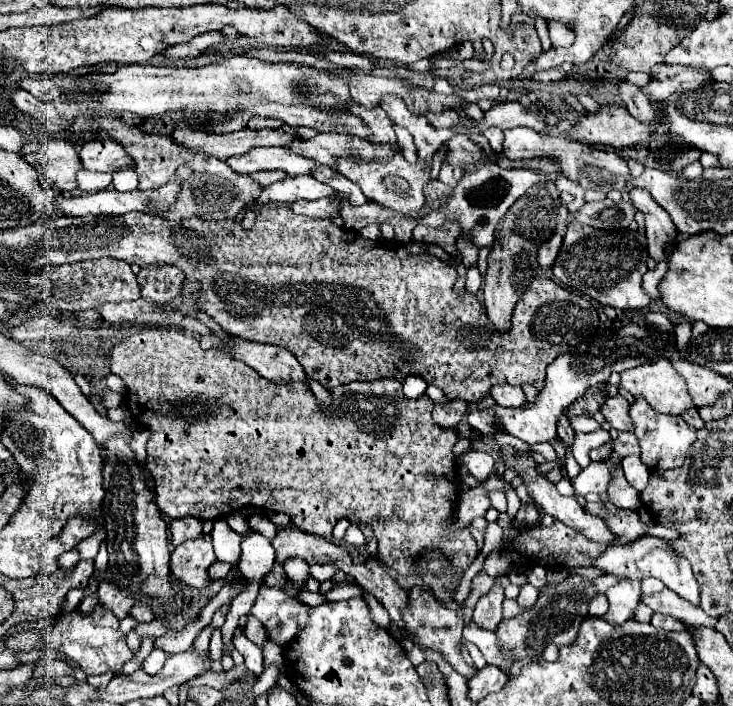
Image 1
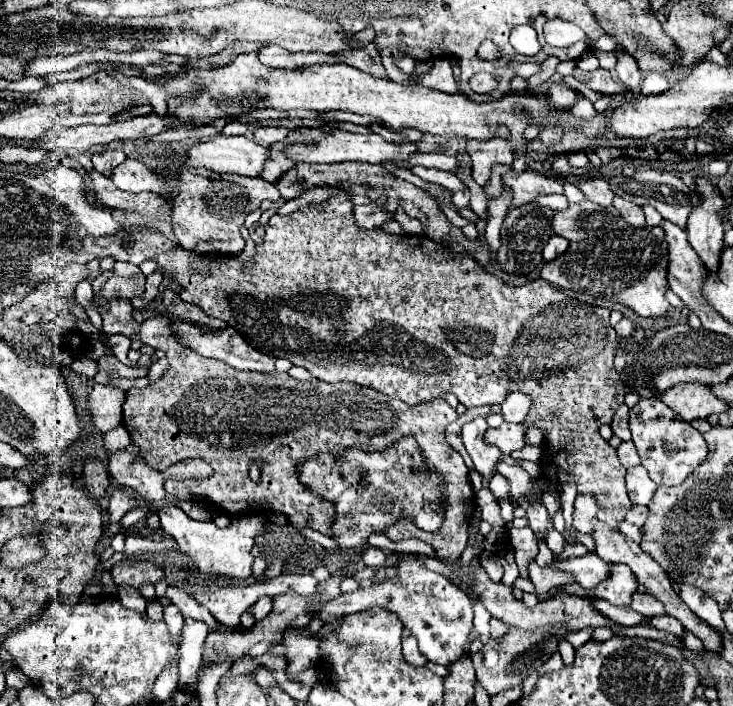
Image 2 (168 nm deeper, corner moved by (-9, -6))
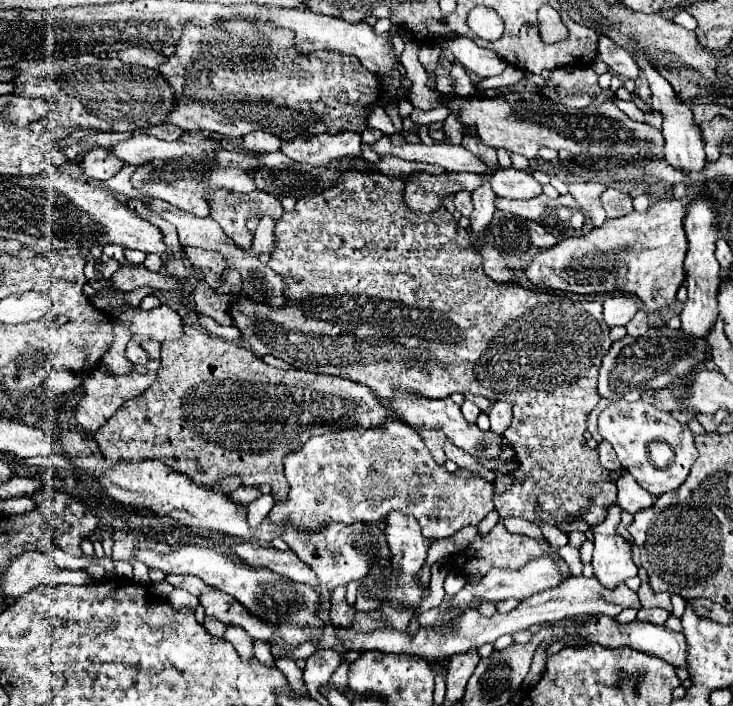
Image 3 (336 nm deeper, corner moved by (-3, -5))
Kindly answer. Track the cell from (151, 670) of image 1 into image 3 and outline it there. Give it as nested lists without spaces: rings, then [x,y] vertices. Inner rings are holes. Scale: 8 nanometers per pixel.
[[[173,590],[169,596],[167,596],[167,602],[175,608],[197,608],[197,598],[185,590]]]

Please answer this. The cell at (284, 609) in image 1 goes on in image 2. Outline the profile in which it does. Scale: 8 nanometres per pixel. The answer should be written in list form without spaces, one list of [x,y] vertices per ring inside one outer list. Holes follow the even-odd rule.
[[[403,559],[399,563],[397,573],[399,573],[397,579],[383,581],[367,589],[357,589],[353,593],[341,593],[333,601],[319,603],[319,605],[309,603],[313,619],[331,623],[337,617],[345,617],[347,613],[357,613],[371,605],[381,605],[401,619],[401,623],[417,639],[419,651],[429,661],[439,663],[439,665],[451,665],[451,663],[461,661],[465,657],[465,645],[469,641],[469,633],[473,631],[471,599],[461,589],[457,589],[447,577],[425,569],[415,559]]]

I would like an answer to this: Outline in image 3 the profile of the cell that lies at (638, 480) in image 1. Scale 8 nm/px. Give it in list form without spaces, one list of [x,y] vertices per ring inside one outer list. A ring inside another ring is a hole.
[[[625,472],[625,476],[621,476],[621,480],[617,480],[617,504],[629,514],[637,514],[637,512],[653,506],[653,496],[649,496],[649,492],[645,492],[633,480],[633,476],[629,476],[629,472]]]

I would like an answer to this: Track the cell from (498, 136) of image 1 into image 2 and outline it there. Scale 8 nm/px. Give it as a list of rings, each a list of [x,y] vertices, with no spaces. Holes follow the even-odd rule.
[[[473,139],[469,141],[466,151],[471,158],[472,177],[479,185],[487,183],[489,173],[491,173],[491,165],[495,165],[495,163],[513,163],[513,149],[505,139],[491,139],[491,141],[479,141],[478,143],[474,142]]]

